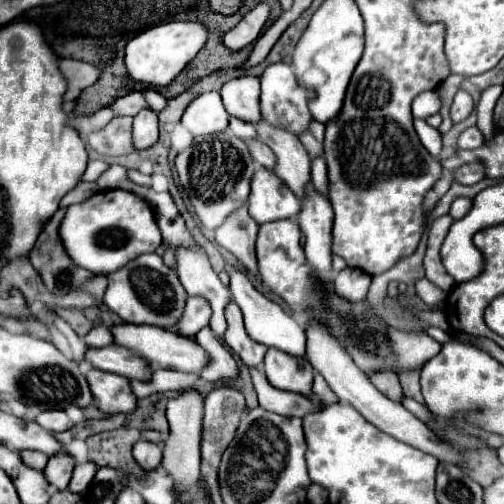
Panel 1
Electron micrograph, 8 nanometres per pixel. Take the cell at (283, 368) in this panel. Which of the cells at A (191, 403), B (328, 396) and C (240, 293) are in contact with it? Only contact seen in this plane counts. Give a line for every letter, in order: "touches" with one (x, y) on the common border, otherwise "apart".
A: apart
B: touches (312, 382)
C: touches (285, 351)

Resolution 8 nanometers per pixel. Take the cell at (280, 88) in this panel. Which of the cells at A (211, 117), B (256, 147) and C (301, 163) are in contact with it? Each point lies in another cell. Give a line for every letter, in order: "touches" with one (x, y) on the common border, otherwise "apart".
A: apart
B: apart
C: touches (279, 126)

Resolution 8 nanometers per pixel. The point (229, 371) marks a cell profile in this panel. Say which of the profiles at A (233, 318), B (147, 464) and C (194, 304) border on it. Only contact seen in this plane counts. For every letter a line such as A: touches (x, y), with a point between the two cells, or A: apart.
A: touches (228, 348)
B: apart
C: touches (199, 330)

